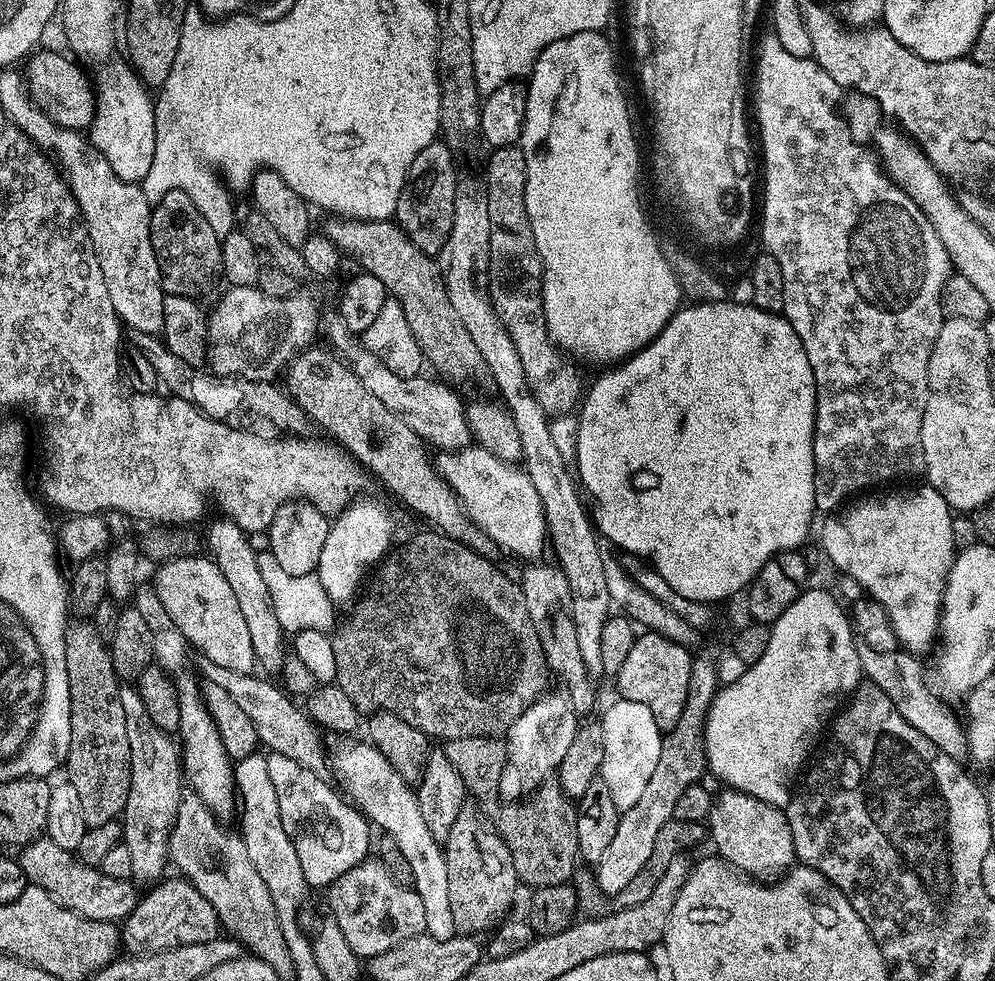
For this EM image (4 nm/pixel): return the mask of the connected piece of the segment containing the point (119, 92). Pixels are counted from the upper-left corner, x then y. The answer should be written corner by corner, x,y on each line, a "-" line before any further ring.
133,75
112,76
104,85
99,85
96,97
97,115
90,130
90,139
105,153
118,178
131,184
142,181
150,174
150,162
154,162
154,154
158,150
156,144
156,108
152,105
149,89
140,83

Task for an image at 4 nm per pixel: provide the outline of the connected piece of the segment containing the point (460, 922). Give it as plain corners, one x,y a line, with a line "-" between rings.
465,806
458,818
454,818
454,826
450,826
442,847
454,926
457,930
480,934
483,928
489,929
505,915
503,912
511,906
516,896
518,881
514,858
510,858
510,850
496,833
495,826
476,806

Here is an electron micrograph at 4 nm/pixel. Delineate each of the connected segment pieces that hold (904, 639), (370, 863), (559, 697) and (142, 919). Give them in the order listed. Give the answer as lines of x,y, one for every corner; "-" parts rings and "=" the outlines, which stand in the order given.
927,482
921,483
921,488
900,488
897,492
884,492
881,496
868,495
872,494
861,495
847,506
823,517
820,544
838,571
845,572
854,583
861,584
868,591
865,593
883,606
894,626
897,641
907,651
921,654
931,646
932,639
937,639
946,578
958,551
952,529
953,509
949,508
946,498
942,498
942,494
=
366,858
333,883
326,892
327,911
338,922
350,950
361,958
371,958
425,933
426,917
416,889
394,882
379,859
=
545,691
506,729
508,762
500,779
500,793
503,797
519,797
549,779
559,769
562,758
566,758
570,742
574,742
578,713
563,691
552,691
=
183,878
159,881
136,901
134,910
122,921
122,948
133,956
149,956
174,946
194,946
194,942
210,942
221,935
222,925
214,906

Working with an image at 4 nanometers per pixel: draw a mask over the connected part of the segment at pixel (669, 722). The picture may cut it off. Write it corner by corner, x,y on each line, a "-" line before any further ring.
647,630
637,635
630,655
622,670
614,678
614,684
621,697
630,702
642,702
642,706
650,706
650,714
654,714
654,722
658,722
661,733
669,732
682,715
682,706
686,706
686,694
690,690
690,670
693,653
683,644
674,642
657,632

